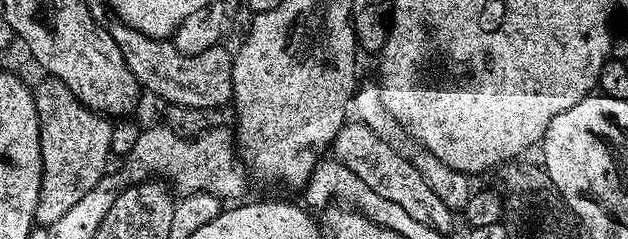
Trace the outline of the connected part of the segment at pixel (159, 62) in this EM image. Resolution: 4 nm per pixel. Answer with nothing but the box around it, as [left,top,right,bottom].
[106,20,233,112]

